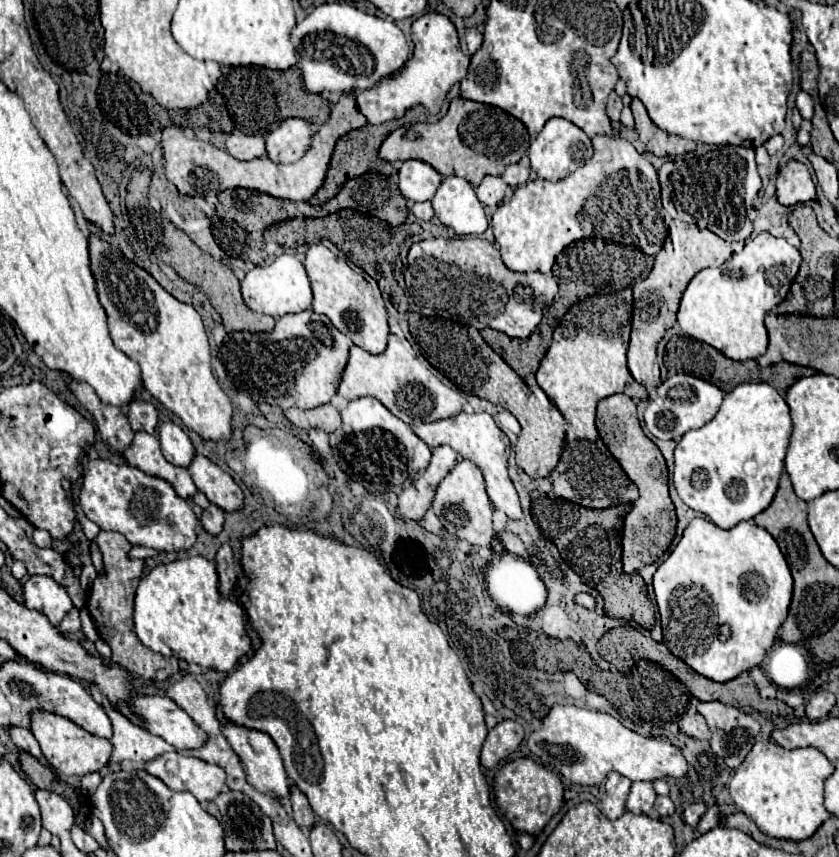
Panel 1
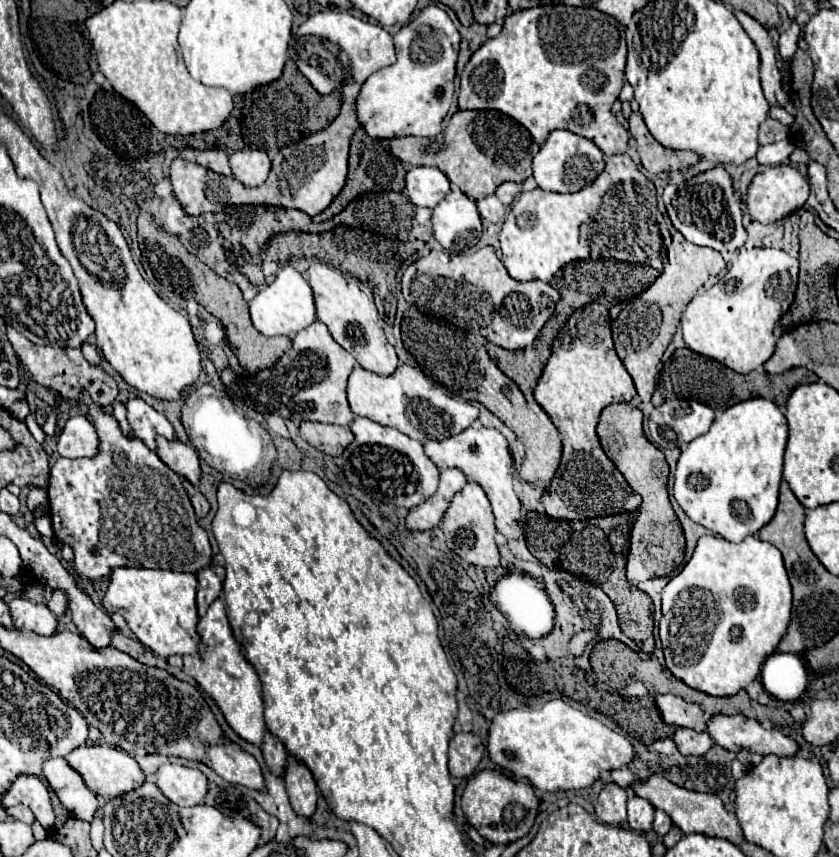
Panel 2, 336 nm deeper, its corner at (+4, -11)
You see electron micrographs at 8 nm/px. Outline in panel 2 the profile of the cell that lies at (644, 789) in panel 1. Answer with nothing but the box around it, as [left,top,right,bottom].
[628,795,654,833]

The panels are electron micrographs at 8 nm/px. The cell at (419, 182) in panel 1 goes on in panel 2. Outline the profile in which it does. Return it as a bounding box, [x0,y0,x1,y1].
[406,167,450,209]

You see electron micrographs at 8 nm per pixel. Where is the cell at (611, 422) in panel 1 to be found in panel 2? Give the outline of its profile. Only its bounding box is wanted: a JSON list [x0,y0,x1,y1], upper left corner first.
[596,403,684,585]

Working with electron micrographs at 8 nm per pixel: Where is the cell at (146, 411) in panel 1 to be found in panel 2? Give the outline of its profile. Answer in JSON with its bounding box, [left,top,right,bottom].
[82,343,102,367]

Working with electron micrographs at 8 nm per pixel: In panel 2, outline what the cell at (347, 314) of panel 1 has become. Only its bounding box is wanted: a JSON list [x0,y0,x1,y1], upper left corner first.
[306,261,398,375]

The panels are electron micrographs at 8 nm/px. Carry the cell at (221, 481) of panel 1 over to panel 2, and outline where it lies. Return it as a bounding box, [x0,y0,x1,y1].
[158,437,202,485]

